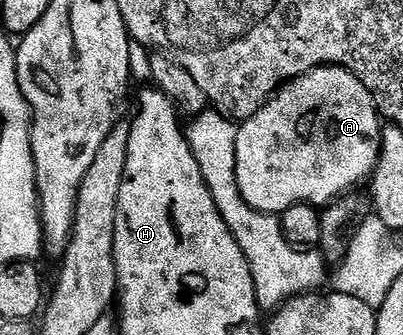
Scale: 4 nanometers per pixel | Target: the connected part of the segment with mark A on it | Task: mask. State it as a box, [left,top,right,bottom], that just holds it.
[236,67,382,216]

